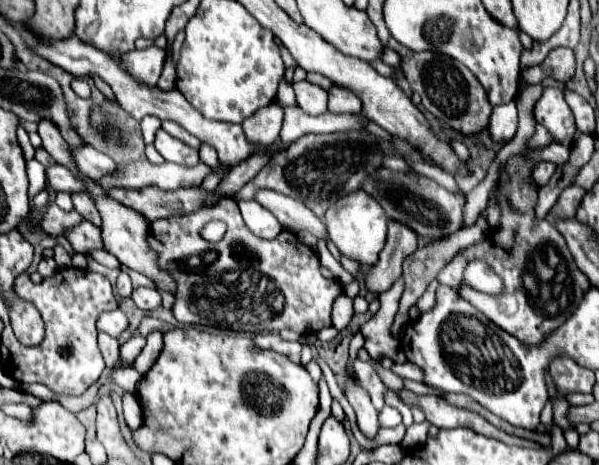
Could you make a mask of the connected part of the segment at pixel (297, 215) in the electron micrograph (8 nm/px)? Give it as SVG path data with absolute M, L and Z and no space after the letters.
M258 191L256 193L256 201L266 207L268 211L272 211L276 215L276 219L290 231L310 231L312 235L316 235L316 239L324 239L326 243L330 241L328 239L328 233L324 229L324 223L312 215L312 211L308 211L308 207L304 207L304 203L288 197L288 195L280 195L276 191Z

